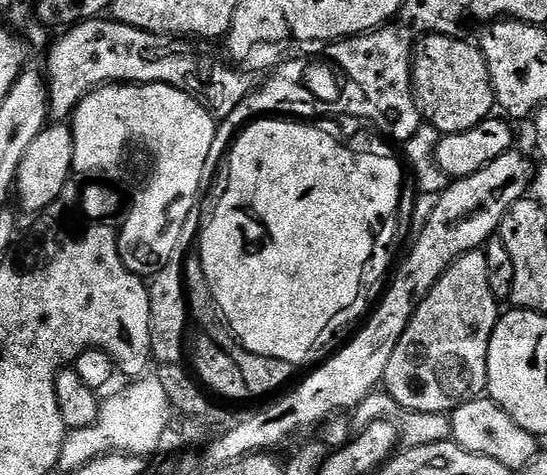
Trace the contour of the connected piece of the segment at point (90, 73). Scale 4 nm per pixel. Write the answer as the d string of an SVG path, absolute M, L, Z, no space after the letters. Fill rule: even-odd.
M109 16L77 22L58 34L49 50L47 69L49 113L57 124L64 123L77 103L100 86L162 82L196 96L210 111L217 112L221 98L231 97L237 82L236 72L224 66L216 52L205 47L208 45L181 36L152 34Z

